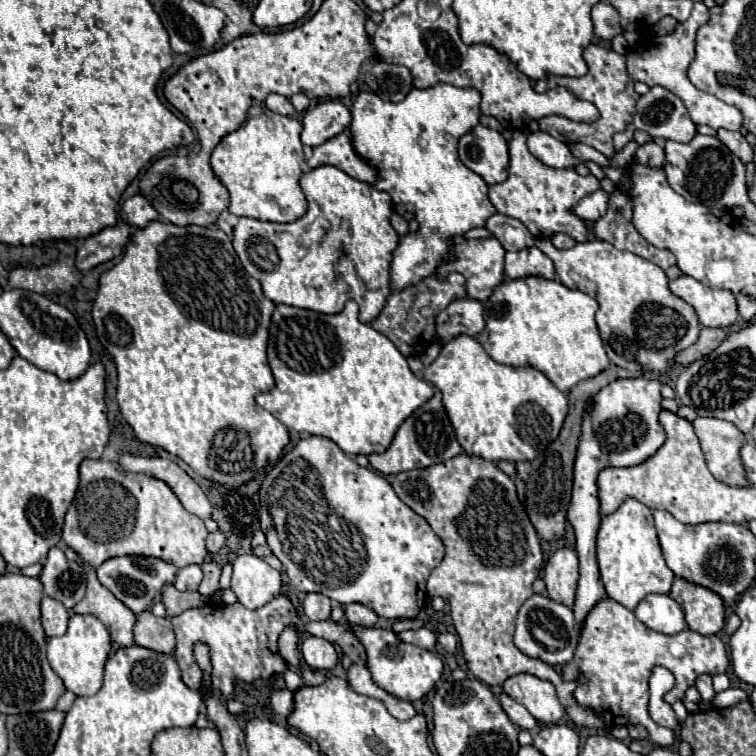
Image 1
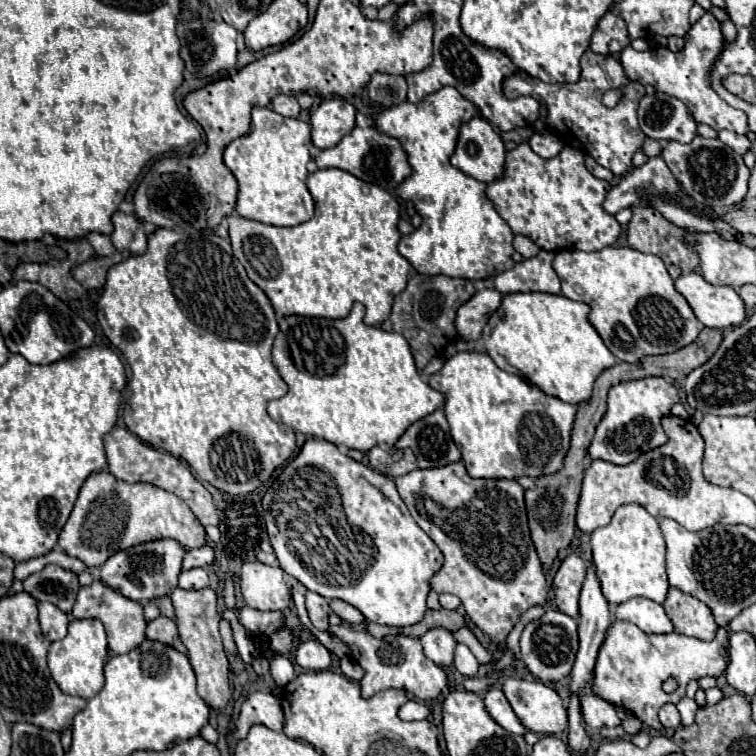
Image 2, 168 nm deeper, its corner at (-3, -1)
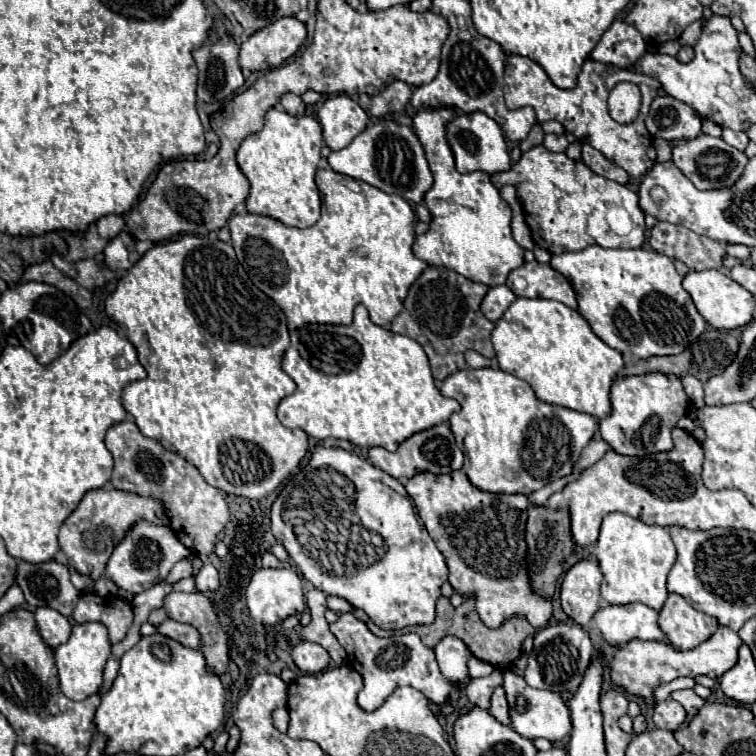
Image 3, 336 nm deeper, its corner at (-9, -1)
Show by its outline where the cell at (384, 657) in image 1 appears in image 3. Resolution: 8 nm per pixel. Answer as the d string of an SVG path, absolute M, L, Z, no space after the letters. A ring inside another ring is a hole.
M351 613L339 615L339 619L329 625L329 631L337 637L339 645L347 651L347 663L363 677L363 689L357 695L357 703L361 709L365 711L379 709L385 703L385 699L393 693L393 689L401 685L411 685L435 705L443 705L447 701L453 685L443 679L433 649L425 647L417 633L397 635L389 639L375 637L367 629L367 625L355 619Z

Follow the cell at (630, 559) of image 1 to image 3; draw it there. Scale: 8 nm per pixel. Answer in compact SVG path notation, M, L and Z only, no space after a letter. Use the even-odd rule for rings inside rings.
M611 513L601 523L599 541L595 545L599 569L605 577L601 597L611 605L643 603L659 611L667 599L667 573L677 559L675 545L665 527L645 525L623 513Z

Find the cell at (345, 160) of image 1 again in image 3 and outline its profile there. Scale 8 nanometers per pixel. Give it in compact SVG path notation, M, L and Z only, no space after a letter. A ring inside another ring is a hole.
M385 119L369 125L345 149L333 151L329 155L329 165L337 173L365 181L383 193L397 193L411 203L421 203L433 185L425 153L415 131L407 125L397 125L395 121Z

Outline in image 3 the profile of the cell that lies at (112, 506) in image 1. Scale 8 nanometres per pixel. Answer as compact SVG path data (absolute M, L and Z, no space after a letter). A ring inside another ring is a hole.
M113 487L89 491L81 499L79 507L65 519L59 531L59 545L71 569L75 569L81 575L89 575L95 581L101 579L115 545L139 519L167 525L167 519L163 519L163 507L159 507L157 499L147 499L147 497L131 495L125 491L115 491Z

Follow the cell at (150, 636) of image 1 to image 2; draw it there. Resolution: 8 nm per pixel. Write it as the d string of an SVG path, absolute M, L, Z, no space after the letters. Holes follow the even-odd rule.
M161 615L161 617L157 617L157 619L153 619L153 621L147 623L147 639L159 641L159 643L165 643L165 645L171 645L177 651L185 653L187 649L183 647L179 635L175 635L175 629L177 629L175 627L175 621L171 621L169 617L163 617Z

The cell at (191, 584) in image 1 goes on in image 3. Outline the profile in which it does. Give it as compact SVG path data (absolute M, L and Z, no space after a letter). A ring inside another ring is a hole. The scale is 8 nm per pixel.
M203 565L203 569L199 571L199 575L195 577L197 581L197 591L207 593L207 591L217 591L219 589L219 573L213 565Z

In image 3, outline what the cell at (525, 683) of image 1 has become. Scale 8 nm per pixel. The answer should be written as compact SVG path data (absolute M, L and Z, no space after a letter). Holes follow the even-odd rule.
M513 671L503 673L503 689L507 693L507 703L509 703L509 715L511 715L511 729L517 731L519 735L527 739L549 739L551 743L561 741L571 733L571 719L569 719L569 709L565 707L563 699L559 693L553 691L539 691L533 689L525 683L525 679Z

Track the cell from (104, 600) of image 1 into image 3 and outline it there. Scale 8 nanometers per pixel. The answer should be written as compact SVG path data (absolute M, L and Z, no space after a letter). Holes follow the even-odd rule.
M97 593L81 595L71 615L77 623L99 621L109 629L109 641L119 643L125 639L133 625L133 609L119 597L99 597Z

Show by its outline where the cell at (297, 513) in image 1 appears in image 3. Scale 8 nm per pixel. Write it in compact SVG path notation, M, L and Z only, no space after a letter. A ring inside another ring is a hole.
M317 447L313 451L311 461L307 463L307 467L303 467L297 475L293 475L287 481L287 485L279 493L277 501L273 503L273 509L271 509L271 529L273 529L273 535L285 545L285 549L289 551L291 559L295 561L295 565L299 567L299 571L303 573L305 579L309 579L319 591L323 591L327 595L343 597L353 607L363 609L377 627L381 627L381 629L403 629L403 627L409 627L409 625L433 623L433 619L435 619L435 603L441 597L441 585L447 581L447 563L445 563L445 557L435 547L435 543L429 537L425 525L421 523L419 515L415 513L413 501L409 499L405 487L395 477L387 475L383 469L371 465L365 457L359 457L359 455L349 453L349 451L343 451L339 447L329 447L329 449L327 447Z

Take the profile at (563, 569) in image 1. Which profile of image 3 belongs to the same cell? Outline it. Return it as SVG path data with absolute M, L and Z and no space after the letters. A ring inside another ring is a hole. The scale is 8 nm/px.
M587 559L575 563L563 577L561 583L561 607L569 619L585 627L601 607L599 587L603 573L597 563Z

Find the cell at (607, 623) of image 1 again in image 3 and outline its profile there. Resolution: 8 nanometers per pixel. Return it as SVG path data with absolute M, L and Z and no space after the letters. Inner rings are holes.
M719 627L707 641L703 641L699 647L691 651L675 651L669 643L663 643L663 641L643 643L635 639L627 643L627 647L617 649L613 657L613 667L611 667L611 679L613 679L613 685L625 689L629 695L643 697L645 701L653 701L653 689L677 677L709 675L713 679L719 679L725 671L729 671L737 663L739 647L741 647L741 637L729 627Z

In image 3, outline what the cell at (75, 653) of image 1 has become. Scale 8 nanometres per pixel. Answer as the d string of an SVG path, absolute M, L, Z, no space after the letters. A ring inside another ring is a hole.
M83 623L75 625L67 643L55 649L55 667L59 677L59 689L69 699L81 701L93 693L99 693L103 683L103 669L111 655L111 643L107 637L107 627L103 623Z

